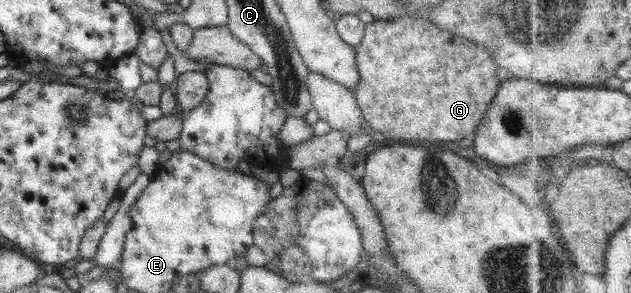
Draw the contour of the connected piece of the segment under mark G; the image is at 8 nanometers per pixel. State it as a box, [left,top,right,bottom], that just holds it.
[354,16,504,142]

